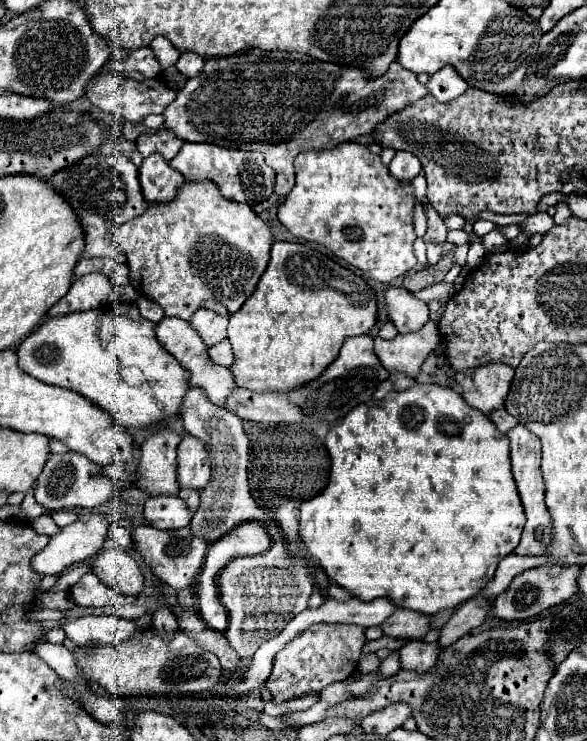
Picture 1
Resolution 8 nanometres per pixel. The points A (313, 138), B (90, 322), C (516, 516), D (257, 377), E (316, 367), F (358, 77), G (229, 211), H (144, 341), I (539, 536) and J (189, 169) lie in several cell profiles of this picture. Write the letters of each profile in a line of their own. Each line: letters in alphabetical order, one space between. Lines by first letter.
A F
B H
C
D E
G
I
J

